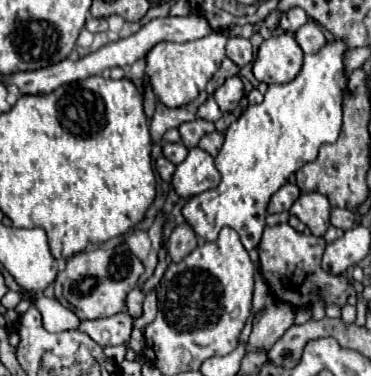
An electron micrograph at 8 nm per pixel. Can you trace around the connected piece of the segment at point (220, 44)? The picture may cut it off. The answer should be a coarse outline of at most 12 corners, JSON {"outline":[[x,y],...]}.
{"outline":[[224,33],[146,55],[152,89],[168,107],[204,91],[226,59]]}

